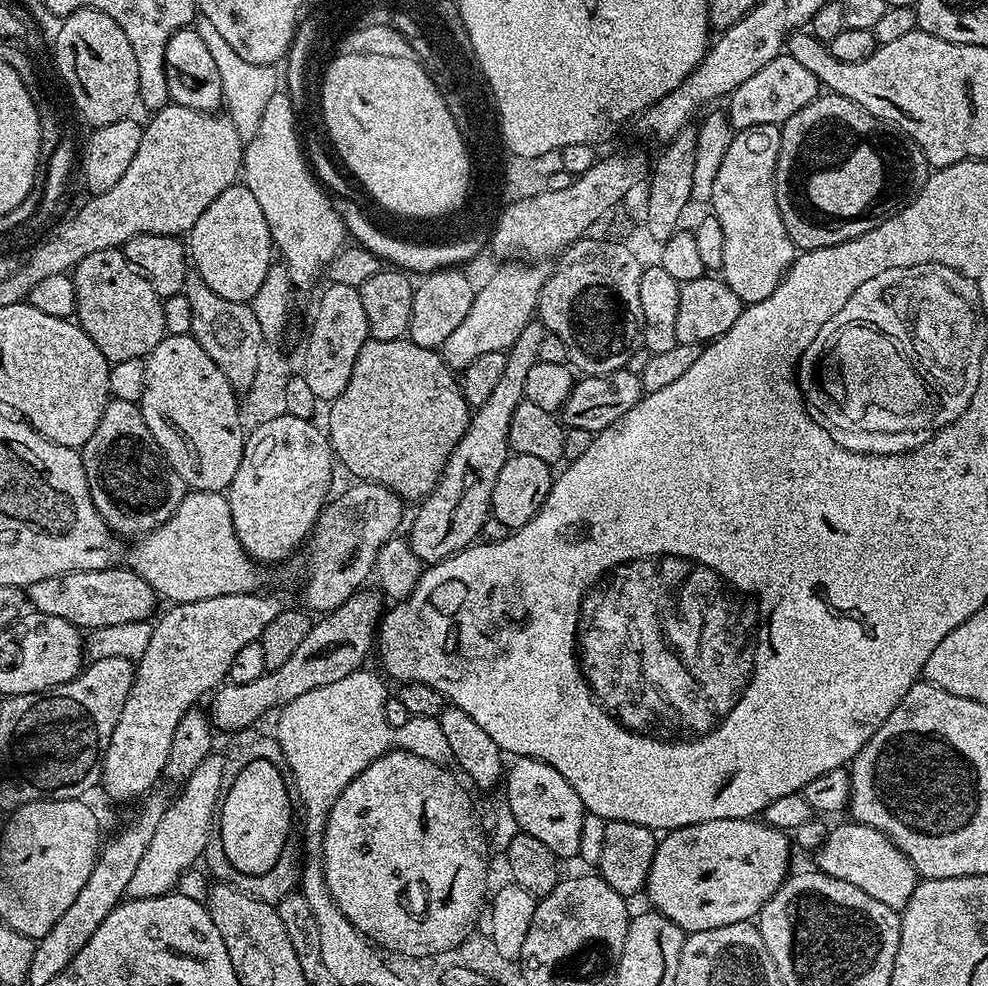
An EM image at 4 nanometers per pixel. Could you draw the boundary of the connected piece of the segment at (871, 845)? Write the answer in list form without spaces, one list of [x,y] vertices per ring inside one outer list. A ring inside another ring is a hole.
[[[847,822],[833,827],[815,857],[815,867],[827,876],[842,878],[858,890],[866,890],[870,898],[878,898],[882,906],[902,910],[910,902],[918,883],[918,873],[910,858],[889,836],[865,824]]]

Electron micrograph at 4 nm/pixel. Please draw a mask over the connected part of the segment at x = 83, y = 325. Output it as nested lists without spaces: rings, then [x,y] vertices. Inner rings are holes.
[[[120,248],[86,254],[70,275],[76,295],[75,323],[98,346],[105,360],[117,364],[126,358],[147,357],[164,340],[164,301],[152,281],[125,258]]]

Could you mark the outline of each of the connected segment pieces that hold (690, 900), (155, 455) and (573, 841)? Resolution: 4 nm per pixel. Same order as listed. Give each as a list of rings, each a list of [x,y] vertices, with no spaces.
[[[756,818],[747,820],[711,820],[701,824],[691,824],[685,828],[671,829],[665,836],[668,837],[665,840],[663,837],[656,845],[654,862],[650,866],[650,874],[648,875],[646,893],[648,892],[648,900],[652,903],[649,905],[666,918],[670,918],[670,922],[678,925],[685,934],[701,932],[702,930],[714,930],[718,926],[730,926],[731,924],[755,921],[759,917],[760,911],[766,906],[766,902],[770,902],[772,895],[784,885],[785,880],[790,875],[790,869],[788,869],[789,837],[785,833],[779,832],[777,828],[772,828],[769,824],[763,823]]]
[[[109,399],[102,410],[102,418],[98,418],[98,426],[94,426],[94,434],[90,434],[90,438],[84,443],[80,457],[86,470],[86,482],[90,486],[90,498],[100,517],[113,530],[151,530],[168,521],[180,505],[181,497],[172,496],[173,473],[164,463],[164,455],[150,434],[150,426],[146,426],[146,418],[142,418],[139,404]]]
[[[520,758],[512,769],[507,769],[508,799],[506,805],[514,816],[519,831],[538,838],[558,858],[576,856],[580,852],[580,839],[584,836],[584,804],[574,794],[574,786],[554,770],[554,766],[540,760]]]

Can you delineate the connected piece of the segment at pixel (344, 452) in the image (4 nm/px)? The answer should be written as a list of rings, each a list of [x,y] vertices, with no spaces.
[[[369,338],[362,350],[358,350],[346,390],[331,401],[326,413],[329,416],[328,443],[332,445],[335,459],[339,463],[341,460],[345,470],[356,476],[352,478],[386,486],[405,502],[419,502],[432,493],[448,455],[464,437],[470,419],[470,405],[465,402],[453,371],[444,363],[437,349],[423,348],[407,338]]]

